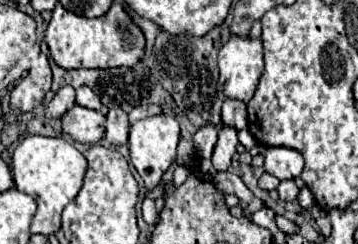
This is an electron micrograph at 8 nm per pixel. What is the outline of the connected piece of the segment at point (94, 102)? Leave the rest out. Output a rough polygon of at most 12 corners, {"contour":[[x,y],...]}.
{"contour":[[90,87],[76,89],[76,103],[100,111],[100,99]]}

